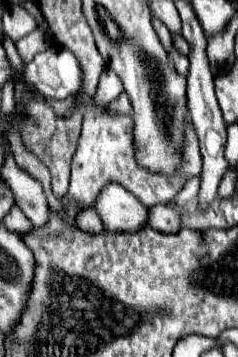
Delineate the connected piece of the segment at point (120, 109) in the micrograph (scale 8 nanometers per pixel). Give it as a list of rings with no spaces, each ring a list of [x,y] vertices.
[[[121,93],[115,101],[111,101],[109,105],[107,105],[111,111],[115,111],[115,113],[125,113],[125,115],[131,115],[133,113],[133,107],[131,107],[131,103],[129,103],[129,97],[125,95],[125,93]]]

